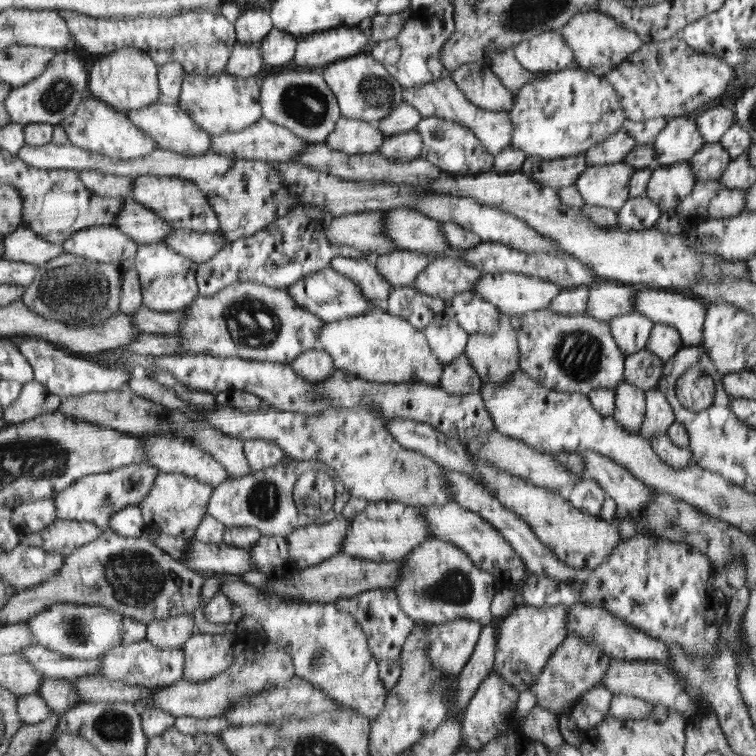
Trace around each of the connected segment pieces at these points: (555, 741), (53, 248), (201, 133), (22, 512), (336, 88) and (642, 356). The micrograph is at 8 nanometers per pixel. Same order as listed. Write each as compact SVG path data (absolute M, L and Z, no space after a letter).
M534 706L520 727L524 735L531 740L541 741L548 749L558 750L565 743L559 729L557 714L547 708Z
M24 224L14 230L13 233L5 234L5 256L4 260L14 262L25 262L36 265L36 268L46 264L50 259L64 253L61 244L48 242L37 235Z
M159 101L152 106L144 106L140 110L124 111L134 126L138 126L146 134L150 134L159 143L160 148L167 148L186 155L210 152L213 148L213 138L194 122L191 115L182 111L179 106L161 104Z
M53 499L25 503L14 509L13 522L22 533L43 530L57 518Z
M360 53L331 63L322 68L320 73L336 96L342 117L377 123L404 102L404 88L372 55L366 56Z
M645 348L625 356L624 376L627 382L648 391L654 389L662 376L665 362Z

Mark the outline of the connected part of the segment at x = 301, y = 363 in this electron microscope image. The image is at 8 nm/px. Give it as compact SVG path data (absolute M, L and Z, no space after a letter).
M322 348L312 349L302 353L290 364L303 379L311 383L324 382L332 376L335 368L333 356Z

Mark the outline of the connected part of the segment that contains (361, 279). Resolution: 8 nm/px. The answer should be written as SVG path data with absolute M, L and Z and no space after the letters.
M338 256L333 259L332 267L342 275L346 274L348 278L352 278L365 292L366 298L372 302L374 308L387 309L392 284L378 270L373 258L356 259Z

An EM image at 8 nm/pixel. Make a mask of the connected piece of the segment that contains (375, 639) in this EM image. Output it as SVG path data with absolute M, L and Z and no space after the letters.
M378 588L348 598L338 599L334 602L338 610L348 611L358 621L358 624L367 636L367 646L377 662L400 662L405 643L416 625L413 618L410 618L402 610L400 600L395 592L395 590L390 588Z

